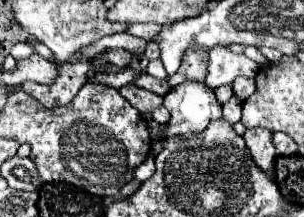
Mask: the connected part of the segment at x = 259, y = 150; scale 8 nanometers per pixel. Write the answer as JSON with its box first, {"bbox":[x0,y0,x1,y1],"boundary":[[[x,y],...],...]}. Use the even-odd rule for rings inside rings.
{"bbox":[244,128,276,172],"boundary":[[[250,128],[244,132],[244,140],[246,140],[246,146],[248,146],[256,166],[260,166],[260,170],[264,170],[264,172],[274,170],[276,152],[274,152],[274,144],[272,144],[272,132],[268,132],[264,128]]]}

